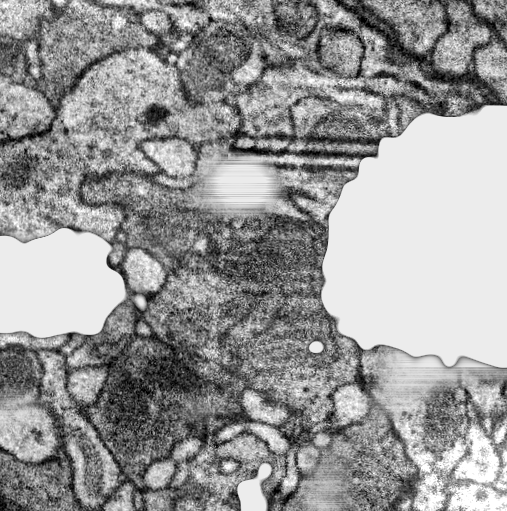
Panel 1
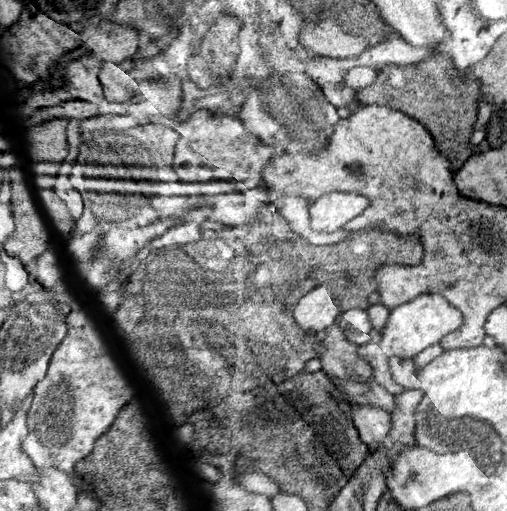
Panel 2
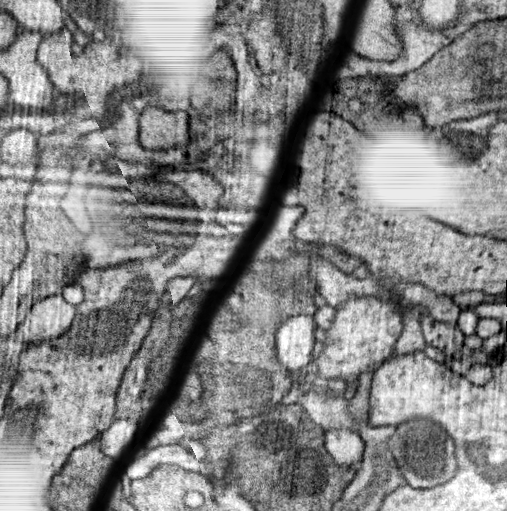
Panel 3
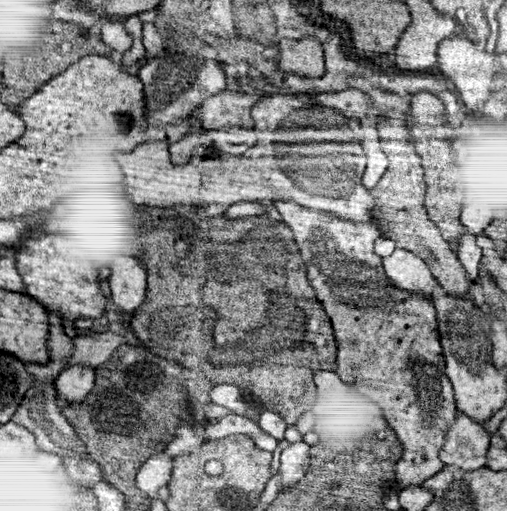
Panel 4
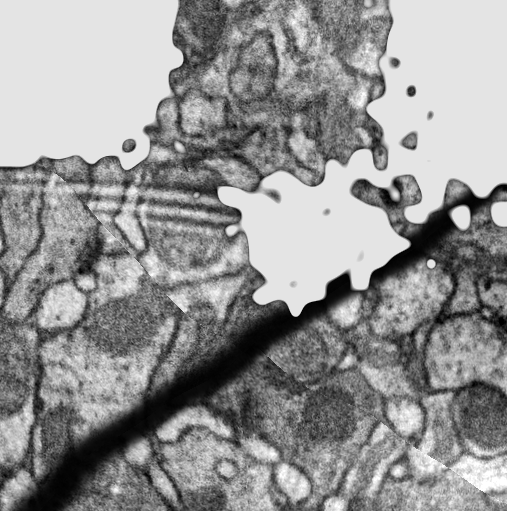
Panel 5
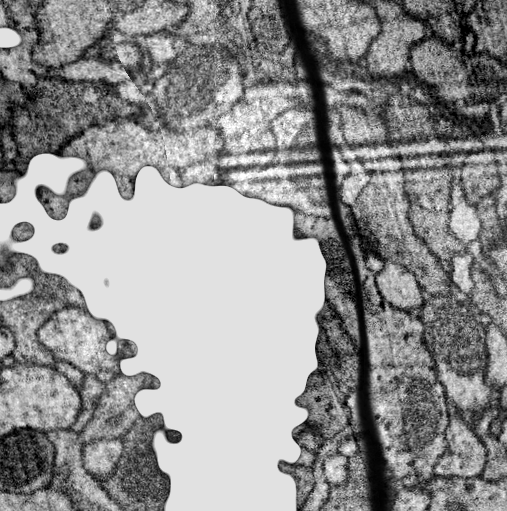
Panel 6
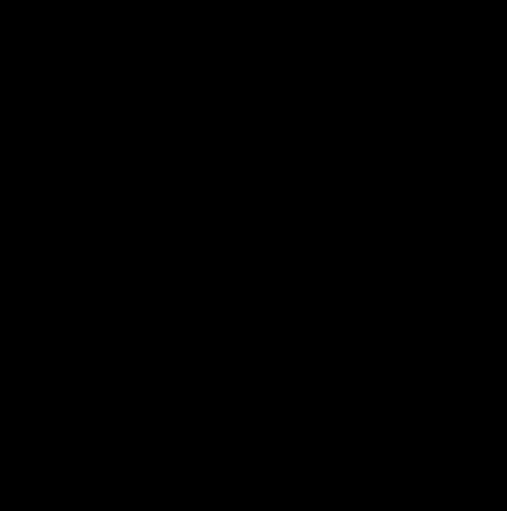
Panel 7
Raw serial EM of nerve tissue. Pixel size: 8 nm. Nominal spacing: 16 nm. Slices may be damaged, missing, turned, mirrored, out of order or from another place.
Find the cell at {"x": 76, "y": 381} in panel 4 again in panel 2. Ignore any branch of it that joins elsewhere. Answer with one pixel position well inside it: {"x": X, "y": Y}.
{"x": 369, "y": 422}

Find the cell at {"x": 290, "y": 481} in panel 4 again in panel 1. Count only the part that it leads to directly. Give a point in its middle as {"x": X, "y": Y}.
{"x": 308, "y": 456}

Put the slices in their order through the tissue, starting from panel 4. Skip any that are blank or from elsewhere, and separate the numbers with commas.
4, 3, 5, 6, 1, 2

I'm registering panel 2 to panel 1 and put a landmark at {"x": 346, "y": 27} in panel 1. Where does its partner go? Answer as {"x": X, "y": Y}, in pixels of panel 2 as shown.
{"x": 151, "y": 78}

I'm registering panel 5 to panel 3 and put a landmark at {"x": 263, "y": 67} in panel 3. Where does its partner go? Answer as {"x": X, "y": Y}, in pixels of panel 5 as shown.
{"x": 302, "y": 54}

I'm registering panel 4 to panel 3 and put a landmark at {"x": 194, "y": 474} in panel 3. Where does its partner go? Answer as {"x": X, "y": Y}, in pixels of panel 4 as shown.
{"x": 214, "y": 442}

